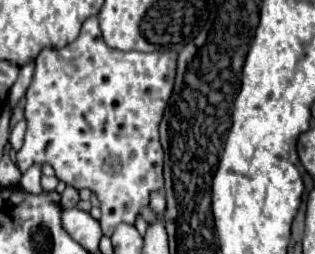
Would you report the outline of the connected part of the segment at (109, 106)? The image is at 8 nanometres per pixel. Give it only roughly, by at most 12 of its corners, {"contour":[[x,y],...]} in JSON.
{"contour":[[98,18],[42,50],[16,166],[96,194],[106,236],[164,188],[176,52]]}

